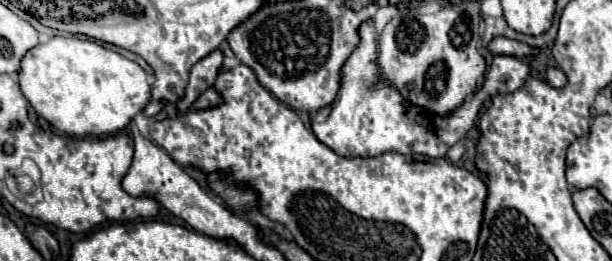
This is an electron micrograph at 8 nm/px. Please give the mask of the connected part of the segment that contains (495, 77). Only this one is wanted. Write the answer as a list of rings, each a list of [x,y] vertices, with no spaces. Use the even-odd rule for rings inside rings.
[[[368,19],[358,27],[358,37],[358,47],[342,67],[342,87],[334,103],[312,115],[312,131],[318,141],[342,157],[376,157],[386,151],[446,157],[454,143],[464,139],[470,129],[478,127],[478,113],[484,101],[498,93],[514,93],[522,89],[532,71],[526,59],[514,55],[496,55],[482,87],[476,89],[472,97],[468,97],[460,107],[442,116],[426,110],[418,113],[418,106],[412,105],[408,99],[402,99],[402,95],[398,95],[398,91],[394,91],[394,87],[388,85],[382,77],[378,67],[374,19]]]

